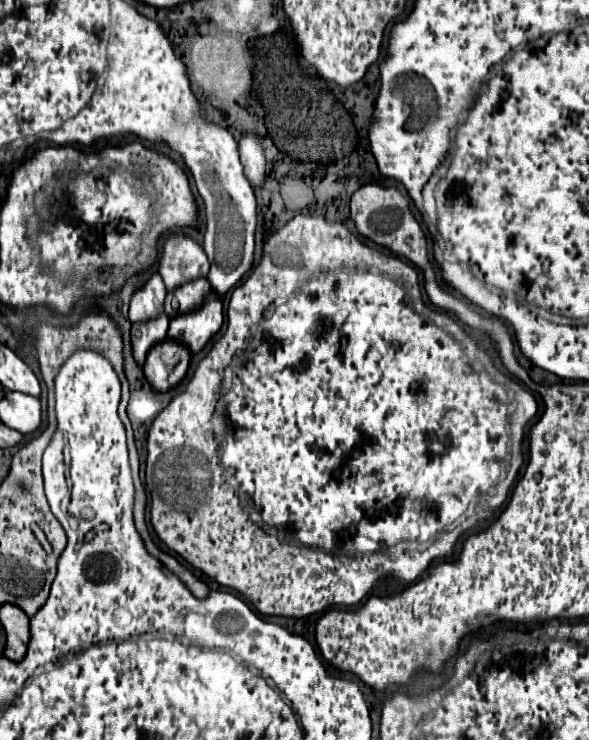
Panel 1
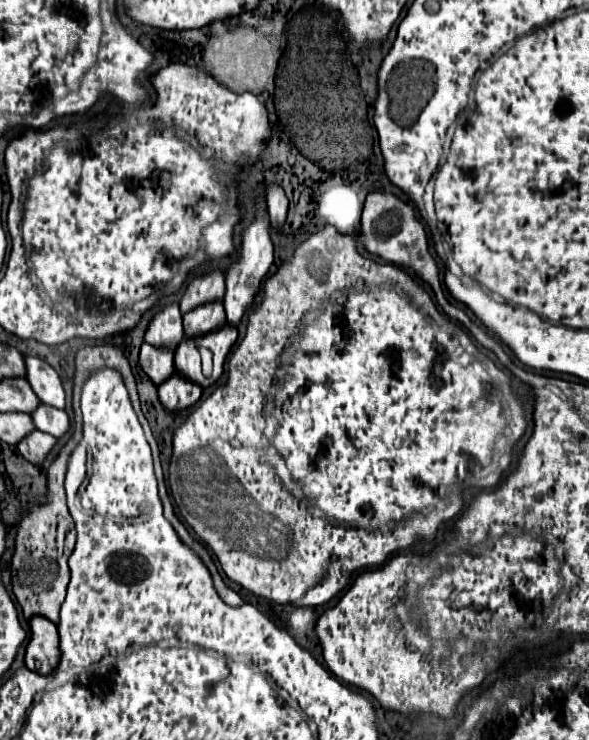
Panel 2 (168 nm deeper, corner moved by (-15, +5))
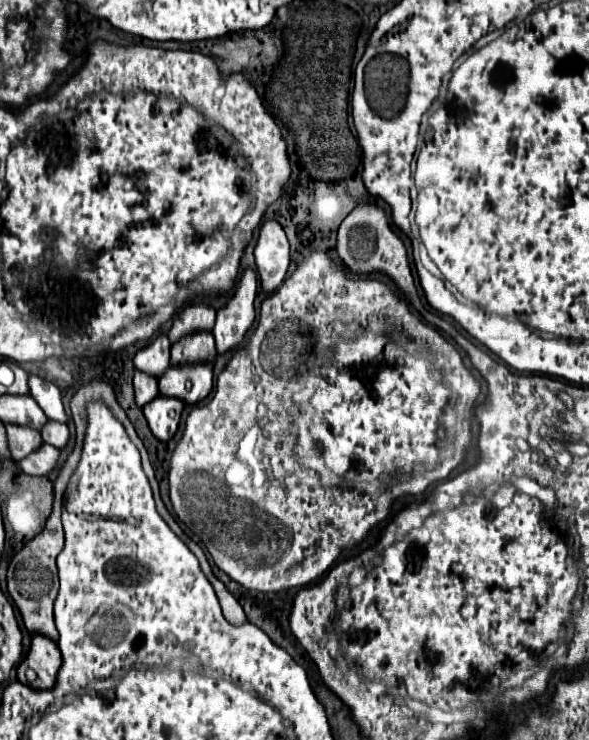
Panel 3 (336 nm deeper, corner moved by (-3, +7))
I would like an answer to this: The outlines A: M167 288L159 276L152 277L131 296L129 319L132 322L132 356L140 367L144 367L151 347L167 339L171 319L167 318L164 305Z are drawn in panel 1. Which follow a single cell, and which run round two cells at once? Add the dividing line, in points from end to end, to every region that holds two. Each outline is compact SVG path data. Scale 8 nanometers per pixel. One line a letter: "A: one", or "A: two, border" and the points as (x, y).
A: two, border (164, 313), (154, 319), (141, 321), (133, 325)

